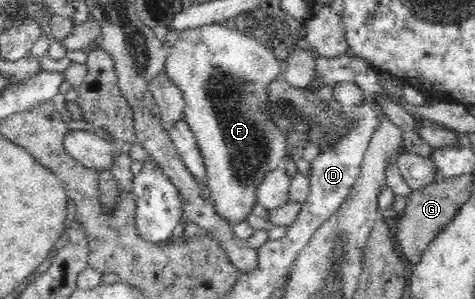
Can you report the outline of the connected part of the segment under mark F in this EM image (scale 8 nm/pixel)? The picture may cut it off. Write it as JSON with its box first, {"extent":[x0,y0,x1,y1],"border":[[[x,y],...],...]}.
{"extent":[164,22,289,228],"border":[[[222,22],[187,28],[179,33],[176,43],[168,49],[164,72],[184,95],[184,119],[194,132],[204,157],[208,197],[214,203],[218,215],[231,228],[234,223],[246,221],[246,216],[252,214],[252,208],[257,204],[256,187],[264,180],[267,172],[283,166],[284,160],[288,158],[289,134],[269,119],[267,110],[267,88],[282,75],[283,62],[255,38],[238,32],[231,25],[225,26]]]}

